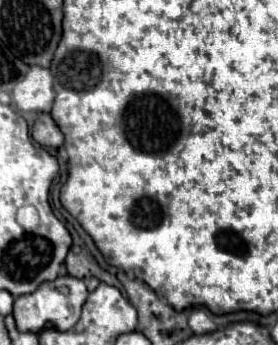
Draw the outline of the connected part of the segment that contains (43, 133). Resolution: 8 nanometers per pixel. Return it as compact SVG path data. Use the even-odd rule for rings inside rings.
M39 113L37 121L31 129L31 137L43 147L61 147L63 145L63 133L57 129L57 125L49 113Z

